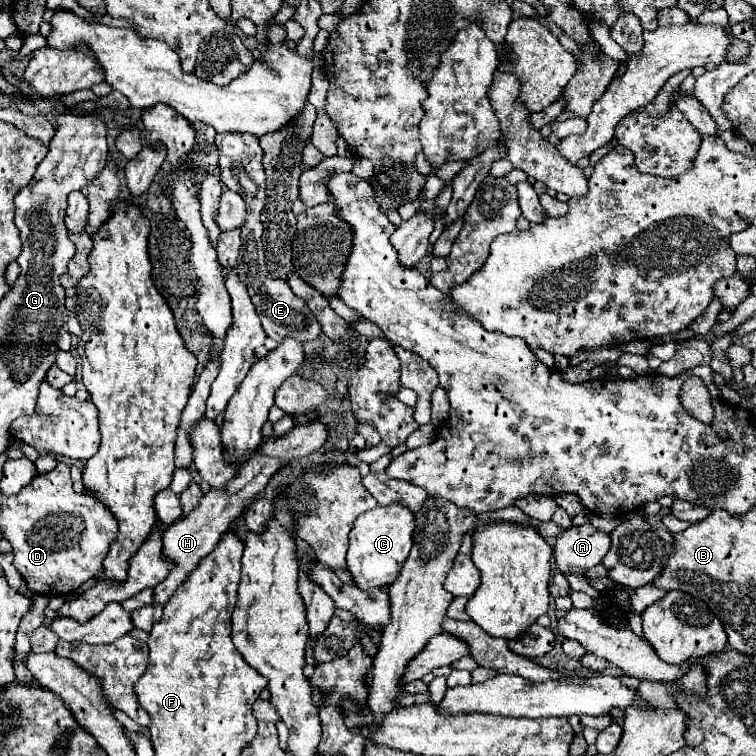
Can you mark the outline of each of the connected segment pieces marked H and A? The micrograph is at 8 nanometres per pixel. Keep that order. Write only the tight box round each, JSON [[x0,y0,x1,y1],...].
[[154,452,284,604],[554,524,610,574]]

